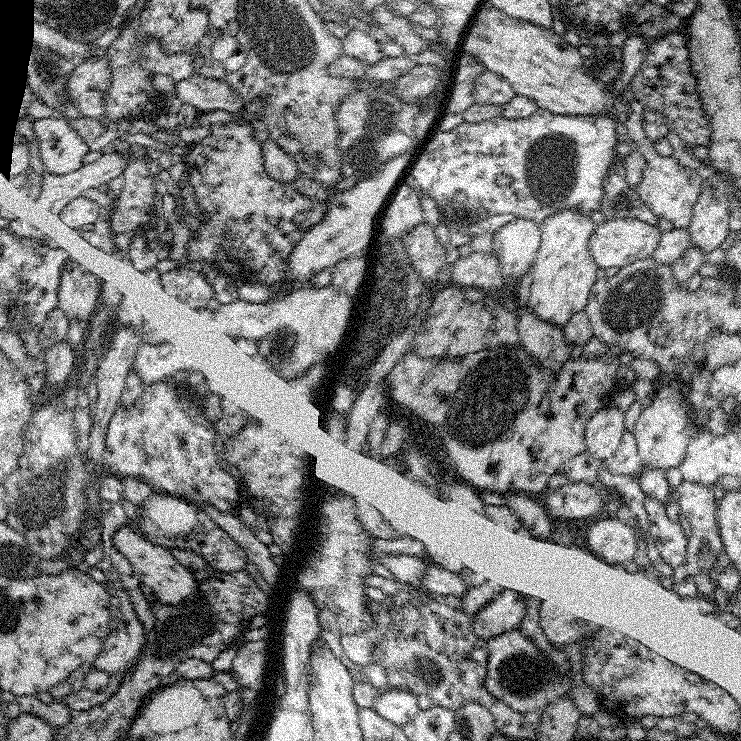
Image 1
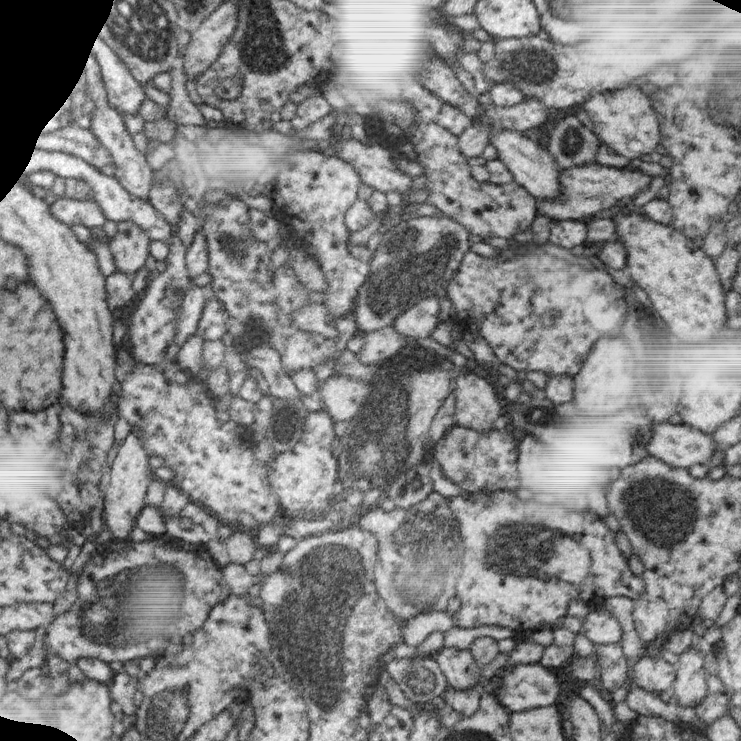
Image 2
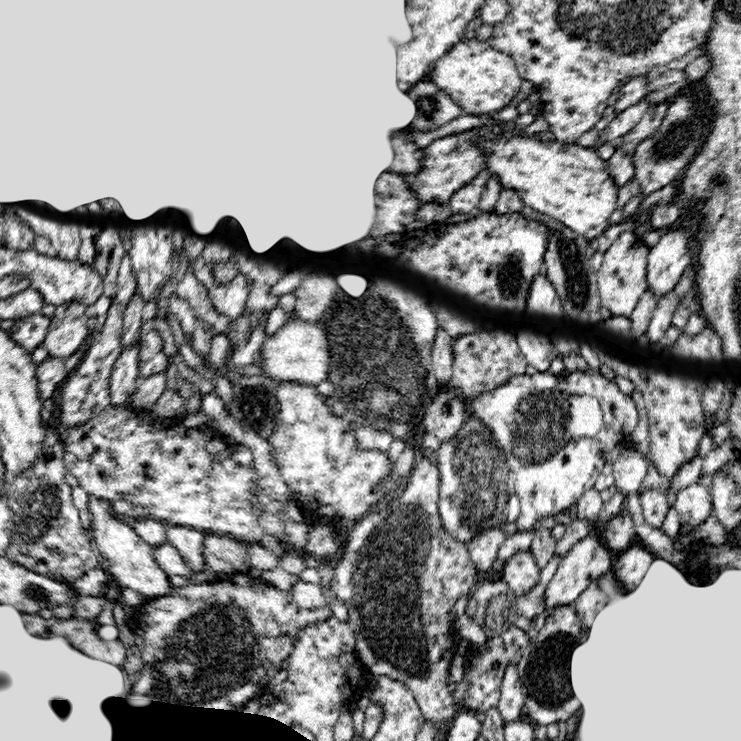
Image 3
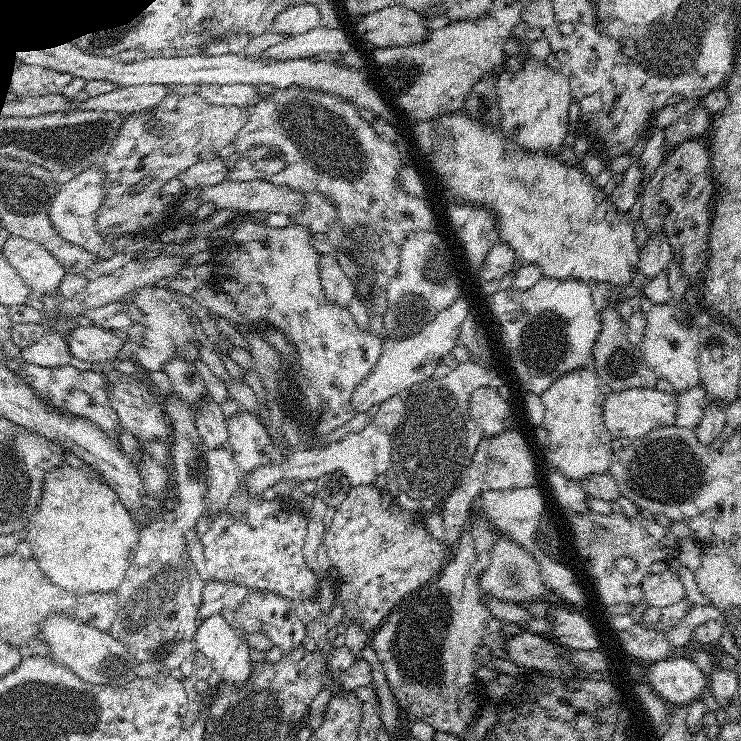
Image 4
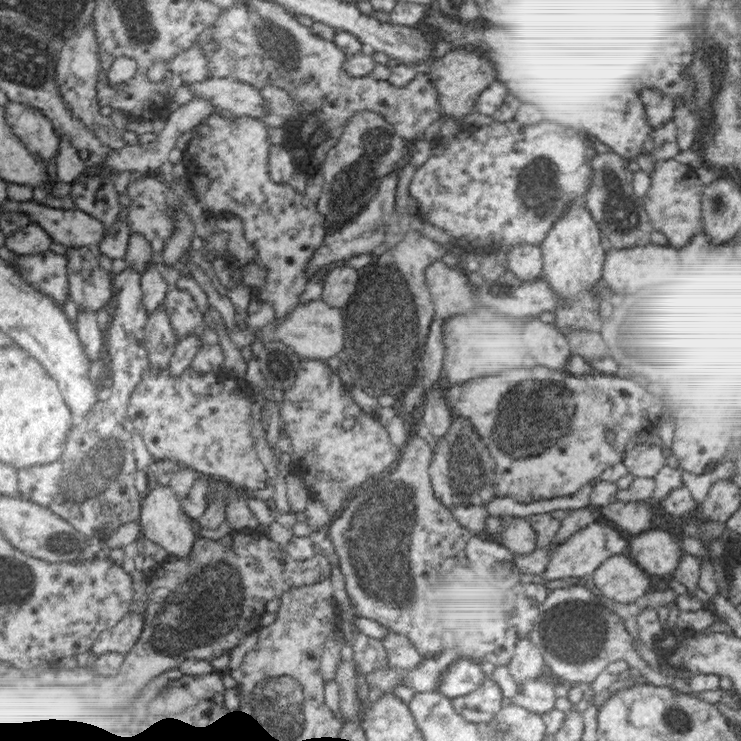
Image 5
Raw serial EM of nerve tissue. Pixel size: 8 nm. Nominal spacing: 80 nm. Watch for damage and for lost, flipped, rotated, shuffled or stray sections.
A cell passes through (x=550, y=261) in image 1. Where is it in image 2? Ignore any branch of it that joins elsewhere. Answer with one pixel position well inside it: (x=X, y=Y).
(x=605, y=383)

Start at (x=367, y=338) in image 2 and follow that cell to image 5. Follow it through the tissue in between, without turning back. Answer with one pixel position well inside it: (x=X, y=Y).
(x=339, y=288)

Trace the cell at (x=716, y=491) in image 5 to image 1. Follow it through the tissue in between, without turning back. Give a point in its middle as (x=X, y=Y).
(x=697, y=503)

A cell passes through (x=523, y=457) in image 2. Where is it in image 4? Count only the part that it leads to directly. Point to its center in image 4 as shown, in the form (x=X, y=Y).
(x=564, y=491)

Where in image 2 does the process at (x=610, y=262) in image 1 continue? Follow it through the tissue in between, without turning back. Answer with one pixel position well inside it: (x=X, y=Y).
(x=681, y=446)

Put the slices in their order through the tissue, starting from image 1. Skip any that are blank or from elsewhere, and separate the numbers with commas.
1, 4, 5, 3, 2

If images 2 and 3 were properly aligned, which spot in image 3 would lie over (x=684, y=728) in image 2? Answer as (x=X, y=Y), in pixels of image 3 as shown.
(x=732, y=538)

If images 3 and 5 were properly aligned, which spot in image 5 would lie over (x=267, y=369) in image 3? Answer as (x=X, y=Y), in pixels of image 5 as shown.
(x=294, y=340)

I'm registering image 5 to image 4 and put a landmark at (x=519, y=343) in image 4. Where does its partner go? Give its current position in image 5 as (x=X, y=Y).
(x=522, y=185)

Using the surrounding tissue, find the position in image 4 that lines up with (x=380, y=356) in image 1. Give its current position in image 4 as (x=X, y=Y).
(x=460, y=486)

